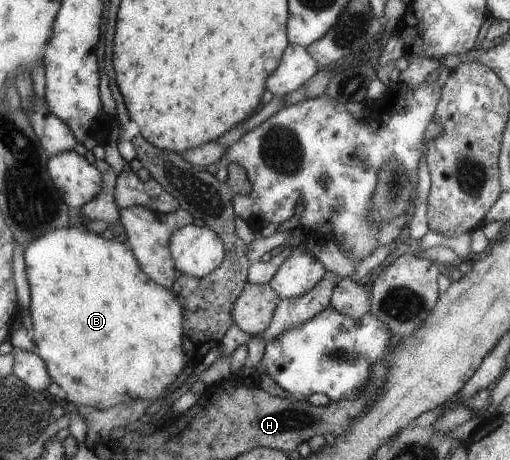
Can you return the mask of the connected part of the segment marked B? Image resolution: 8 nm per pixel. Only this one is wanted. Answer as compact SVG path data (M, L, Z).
M69 226L68 228L56 228L44 232L44 236L38 236L30 240L23 248L24 270L29 284L29 312L32 319L32 338L34 352L43 360L46 370L53 382L58 384L62 398L72 402L76 406L85 406L102 410L116 406L117 404L128 404L132 400L146 400L154 402L154 398L162 396L166 388L178 378L186 360L182 352L182 308L178 306L178 300L174 300L171 289L162 288L156 282L144 274L128 246L113 239L104 240L99 235L88 232L82 226Z

